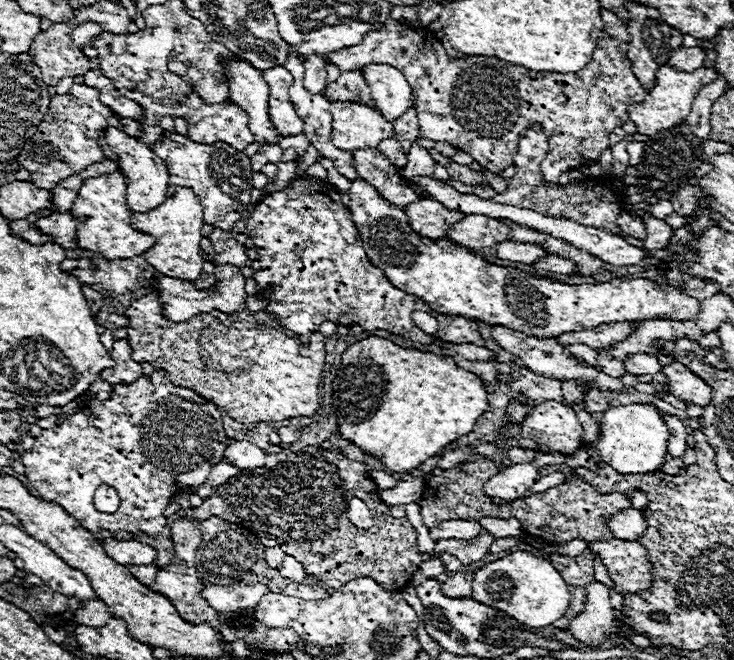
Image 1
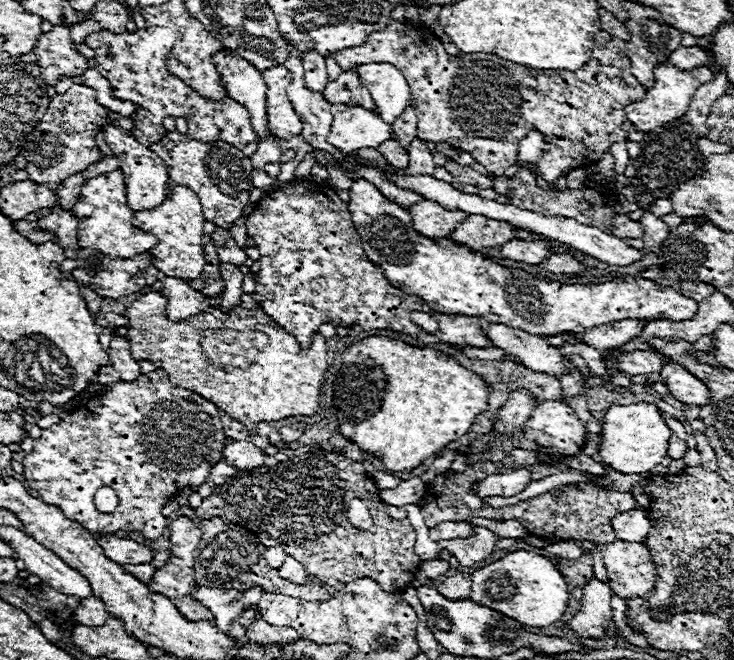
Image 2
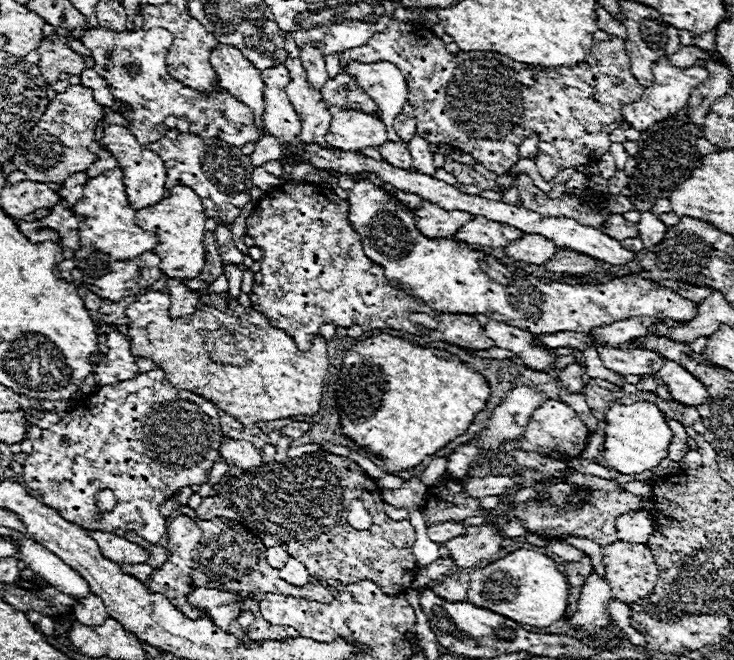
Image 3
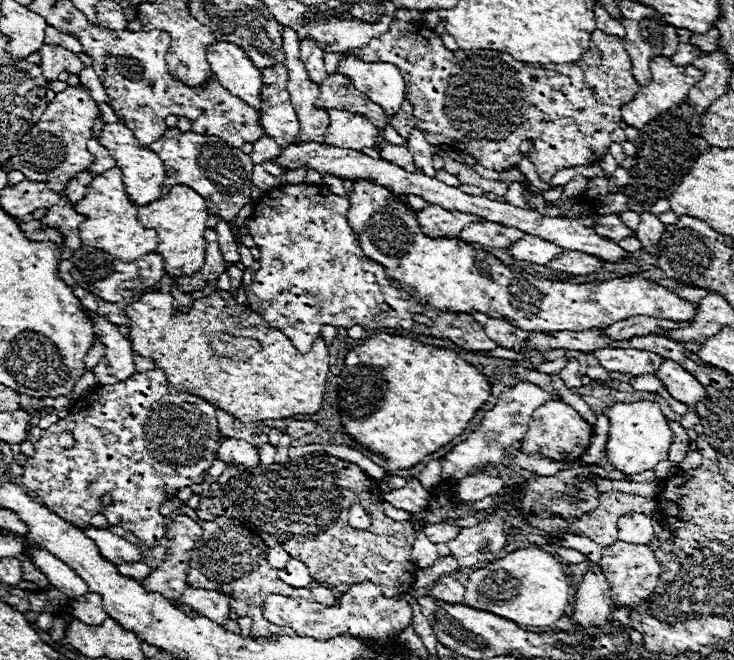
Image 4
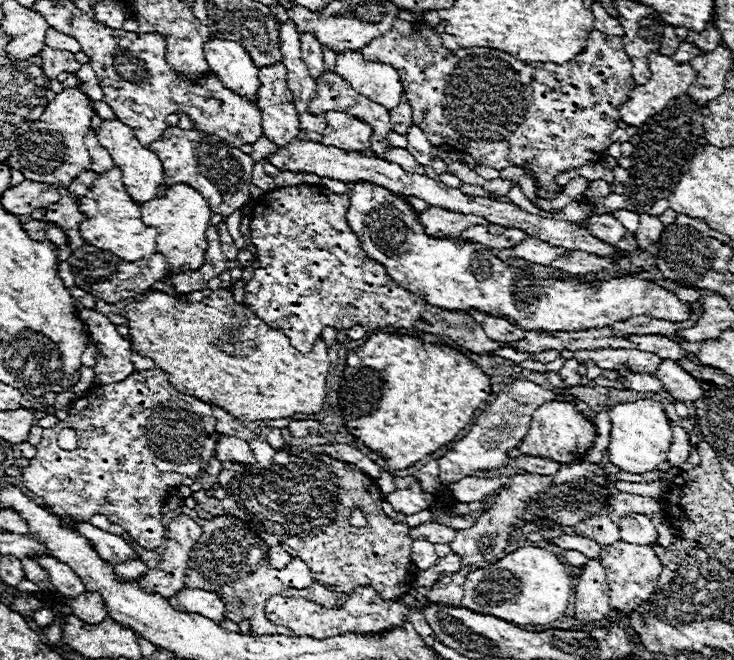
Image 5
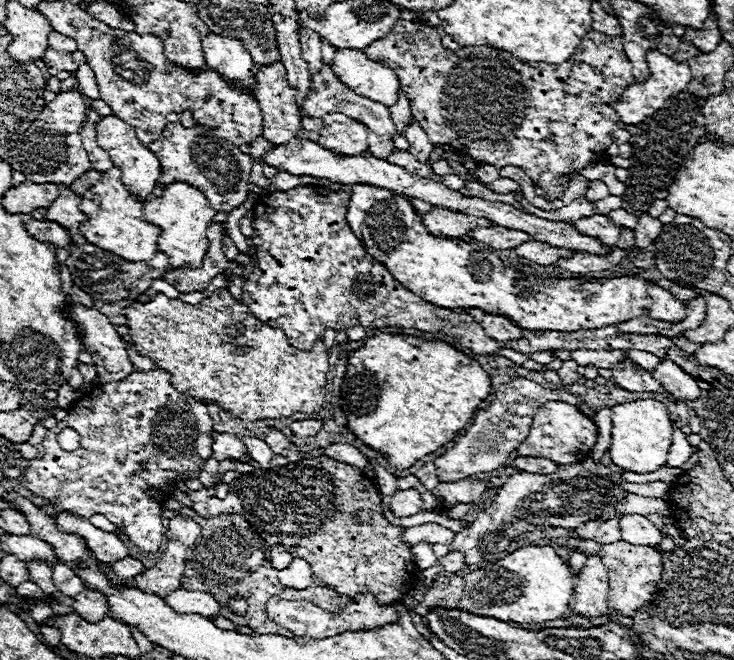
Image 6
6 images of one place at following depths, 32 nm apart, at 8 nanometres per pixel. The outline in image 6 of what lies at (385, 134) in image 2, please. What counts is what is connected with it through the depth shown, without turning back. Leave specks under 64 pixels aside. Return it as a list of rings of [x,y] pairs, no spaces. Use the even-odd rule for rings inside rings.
[[[326,114],[318,142],[326,150],[334,150],[342,156],[352,156],[352,154],[362,154],[368,148],[366,138],[368,130],[364,124],[344,114]]]

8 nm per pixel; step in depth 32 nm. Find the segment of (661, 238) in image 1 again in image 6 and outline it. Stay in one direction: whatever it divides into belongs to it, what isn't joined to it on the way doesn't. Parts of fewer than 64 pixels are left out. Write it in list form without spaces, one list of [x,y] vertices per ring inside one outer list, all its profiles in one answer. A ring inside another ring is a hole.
[[[642,214],[638,216],[638,224],[634,228],[634,238],[636,238],[636,248],[646,248],[650,246],[656,236],[660,234],[662,230],[662,222],[658,218],[652,218],[648,214]]]

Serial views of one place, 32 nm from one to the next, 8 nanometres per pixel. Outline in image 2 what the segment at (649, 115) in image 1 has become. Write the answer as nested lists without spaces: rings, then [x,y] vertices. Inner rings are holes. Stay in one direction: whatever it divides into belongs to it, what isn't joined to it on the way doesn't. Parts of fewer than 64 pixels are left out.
[[[662,62],[654,70],[654,86],[646,90],[644,100],[624,106],[626,118],[634,124],[634,128],[638,132],[650,132],[656,126],[664,126],[664,124],[672,122],[672,120],[676,120],[678,116],[686,114],[694,90],[702,82],[708,82],[710,78],[712,78],[712,72],[706,66],[698,66],[698,68],[692,68],[692,70],[680,70],[680,68],[672,66],[670,62]]]

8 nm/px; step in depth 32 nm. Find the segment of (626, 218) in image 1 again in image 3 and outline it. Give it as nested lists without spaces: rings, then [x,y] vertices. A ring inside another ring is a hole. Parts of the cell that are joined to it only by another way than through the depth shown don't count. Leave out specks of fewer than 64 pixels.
[[[610,214],[604,222],[604,228],[600,228],[600,232],[604,232],[606,236],[610,236],[614,240],[626,240],[626,238],[636,238],[638,236],[636,226],[626,224],[626,220],[618,214]]]

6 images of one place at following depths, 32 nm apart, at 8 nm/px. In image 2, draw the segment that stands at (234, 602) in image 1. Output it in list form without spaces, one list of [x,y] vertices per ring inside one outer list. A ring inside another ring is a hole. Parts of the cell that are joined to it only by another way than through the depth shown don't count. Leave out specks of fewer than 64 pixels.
[[[200,586],[194,594],[192,600],[200,602],[202,606],[210,608],[214,618],[216,618],[216,626],[227,636],[231,636],[229,632],[230,622],[236,620],[242,612],[246,604],[256,604],[262,596],[260,588],[254,590],[226,590],[226,588],[204,588]]]

